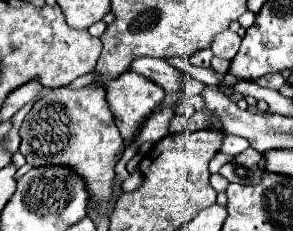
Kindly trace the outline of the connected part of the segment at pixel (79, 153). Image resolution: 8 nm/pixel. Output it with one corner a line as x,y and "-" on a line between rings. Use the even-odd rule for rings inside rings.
89,83
79,89
53,87
49,95
33,103
19,129
21,147
27,163
33,167
41,165
67,165
77,171
91,193
91,201
103,201
111,197
113,167
121,157
123,137
117,131
113,115
107,105
105,87

